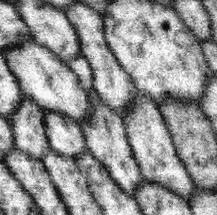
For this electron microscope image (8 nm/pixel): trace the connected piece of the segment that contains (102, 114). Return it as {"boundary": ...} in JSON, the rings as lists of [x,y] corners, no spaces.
{"boundary":[[[95,89],[87,91],[87,94],[89,94],[89,104],[91,104],[91,117],[81,121],[79,127],[85,134],[85,142],[89,146],[90,153],[105,167],[105,170],[111,175],[111,180],[114,180],[121,190],[133,195],[143,184],[144,175],[129,146],[123,118],[121,118],[121,114],[115,113],[101,101]]]}

